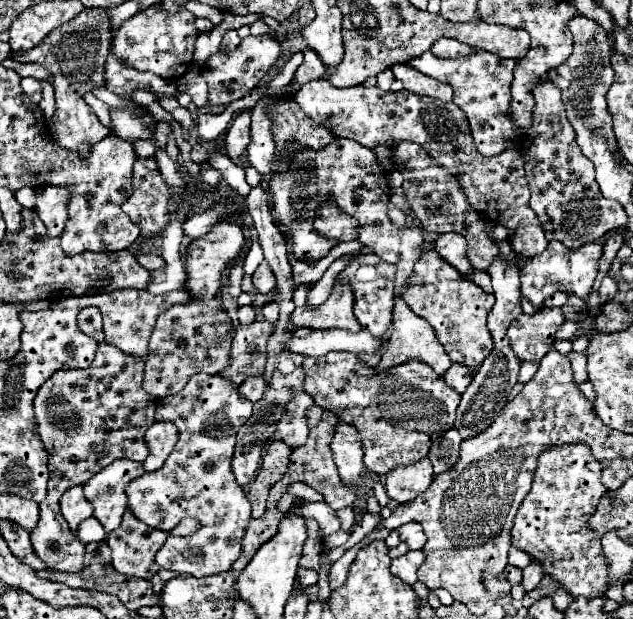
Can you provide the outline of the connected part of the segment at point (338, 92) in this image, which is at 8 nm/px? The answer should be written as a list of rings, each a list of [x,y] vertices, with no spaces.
[[[325,78],[307,82],[295,94],[295,100],[317,124],[329,128],[335,136],[351,138],[367,148],[375,148],[379,144],[395,148],[403,140],[417,142],[437,160],[437,164],[447,168],[447,172],[459,180],[469,206],[479,212],[485,222],[503,224],[509,230],[509,244],[517,256],[533,258],[547,248],[549,242],[541,224],[529,208],[529,186],[523,170],[523,156],[519,150],[507,150],[493,158],[481,156],[475,150],[465,114],[453,102],[417,96],[407,90],[401,90],[399,94],[383,92],[377,86],[333,88],[333,84]]]

